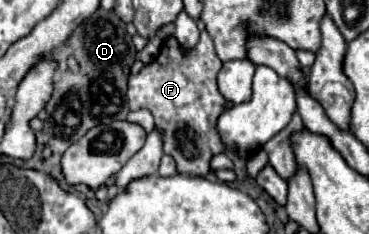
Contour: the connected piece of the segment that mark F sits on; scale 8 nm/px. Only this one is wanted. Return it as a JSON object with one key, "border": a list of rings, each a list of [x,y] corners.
{"border":[[[204,30],[200,42],[188,52],[180,48],[174,36],[168,36],[156,60],[128,80],[130,110],[146,108],[152,112],[154,128],[162,134],[164,154],[174,158],[178,172],[184,176],[206,176],[210,158],[226,150],[216,130],[216,120],[226,102],[216,86],[220,68],[222,60],[216,56],[212,38]]]}

